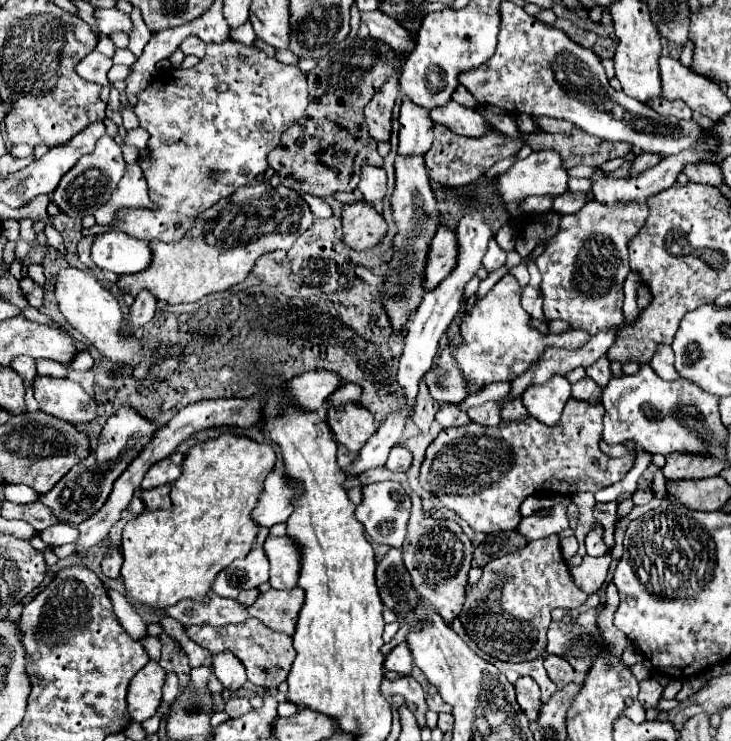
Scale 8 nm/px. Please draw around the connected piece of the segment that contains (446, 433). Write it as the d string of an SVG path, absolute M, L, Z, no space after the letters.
M569 399L563 411L563 417L557 425L549 427L539 423L535 417L527 415L523 423L499 423L495 427L483 427L477 423L469 423L465 427L443 429L439 437L429 445L425 461L421 465L421 485L425 491L435 495L447 509L455 511L463 521L469 523L473 531L497 533L517 529L521 515L521 503L533 493L559 493L573 495L579 491L597 493L599 489L621 481L635 459L635 443L627 443L629 453L621 459L603 459L603 451L599 449L603 431L603 407L589 405L575 399Z

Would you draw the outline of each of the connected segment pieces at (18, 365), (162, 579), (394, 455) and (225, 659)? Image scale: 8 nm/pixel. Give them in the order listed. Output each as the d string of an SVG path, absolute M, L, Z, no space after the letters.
M17 357L13 363L11 363L11 367L23 377L23 381L29 385L31 383L31 379L37 375L37 371L35 371L35 361L31 359L31 357Z
M221 435L215 441L193 447L183 461L183 473L173 483L171 501L173 507L165 511L147 511L127 521L123 529L123 567L121 579L129 597L145 607L165 611L169 605L175 605L181 599L191 599L197 603L209 603L209 591L221 569L231 565L235 559L247 557L251 551L253 539L259 531L251 523L251 509L263 489L263 479L269 475L275 463L275 453L267 443L255 443L247 437Z
M395 445L395 447L391 449L391 453L389 453L389 459L387 459L385 467L387 467L389 471L403 471L403 473L405 473L405 471L409 471L411 463L413 463L411 451L405 449L403 445Z
M229 651L213 655L213 669L225 689L239 689L247 681L243 663Z

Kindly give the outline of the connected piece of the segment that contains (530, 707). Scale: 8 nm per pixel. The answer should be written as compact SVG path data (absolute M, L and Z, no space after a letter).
M519 677L515 681L515 693L517 693L517 703L521 705L525 715L533 721L543 705L539 685L531 677Z

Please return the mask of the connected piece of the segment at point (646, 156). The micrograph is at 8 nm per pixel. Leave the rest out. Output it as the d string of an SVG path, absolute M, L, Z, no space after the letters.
M641 153L635 157L635 161L631 163L631 177L639 177L645 169L651 169L659 163L659 155L651 155L651 153Z

